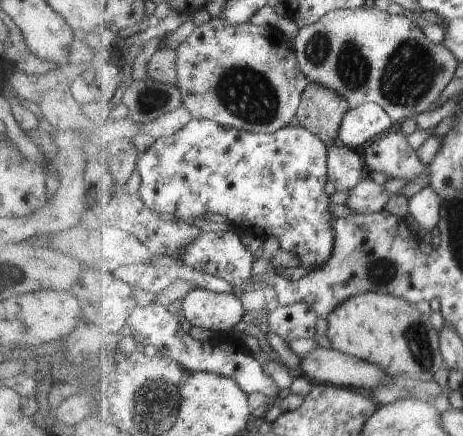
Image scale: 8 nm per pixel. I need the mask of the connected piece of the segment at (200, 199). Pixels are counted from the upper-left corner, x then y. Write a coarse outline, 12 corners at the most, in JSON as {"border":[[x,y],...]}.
{"border":[[192,118],[139,155],[149,209],[334,252],[327,143]]}

